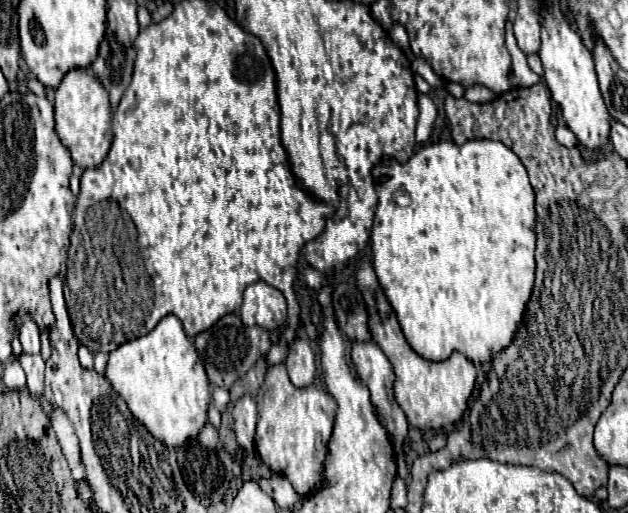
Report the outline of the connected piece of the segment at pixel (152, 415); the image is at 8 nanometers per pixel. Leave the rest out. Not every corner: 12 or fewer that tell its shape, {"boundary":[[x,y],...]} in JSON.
{"boundary":[[178,318],[118,346],[106,380],[168,448],[206,424],[210,386]]}

